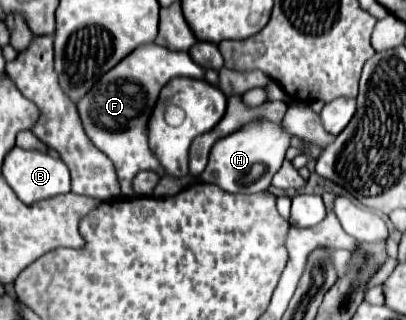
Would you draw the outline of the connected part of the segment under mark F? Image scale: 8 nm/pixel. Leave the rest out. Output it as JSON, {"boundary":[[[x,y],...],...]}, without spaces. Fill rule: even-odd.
{"boundary":[[[143,44],[135,48],[127,58],[123,58],[115,70],[103,74],[103,78],[99,78],[99,82],[95,82],[95,86],[77,102],[85,134],[113,162],[123,196],[135,196],[131,190],[131,180],[141,170],[153,170],[161,178],[169,176],[149,148],[151,112],[157,104],[159,92],[169,80],[177,76],[203,78],[203,74],[205,70],[193,62],[189,52],[171,52],[159,44]]]}

